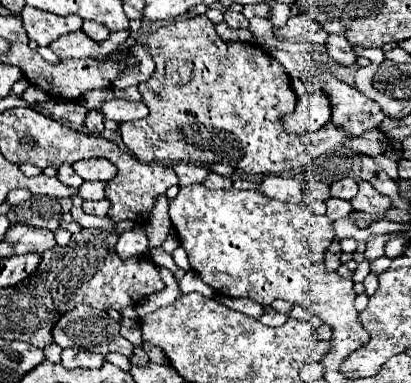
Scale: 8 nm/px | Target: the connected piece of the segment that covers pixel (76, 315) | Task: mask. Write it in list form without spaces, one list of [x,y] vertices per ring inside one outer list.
[[[77,305],[73,311],[67,311],[57,325],[53,327],[53,341],[61,347],[75,347],[75,349],[85,349],[91,353],[123,353],[125,357],[133,357],[133,345],[121,335],[121,323],[113,321],[111,315],[107,315],[105,311],[97,311],[89,305]]]

